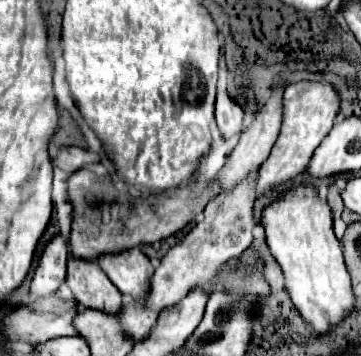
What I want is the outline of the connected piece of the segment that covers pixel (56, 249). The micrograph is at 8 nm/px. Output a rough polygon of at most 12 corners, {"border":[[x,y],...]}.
{"border":[[55,236],[31,282],[37,296],[65,284],[67,242]]}

